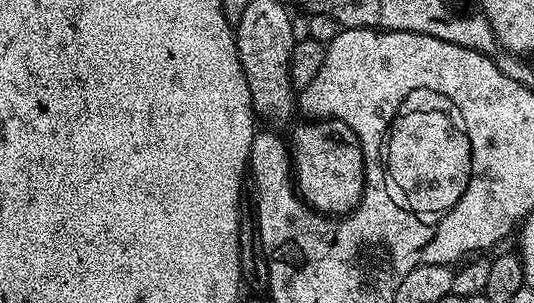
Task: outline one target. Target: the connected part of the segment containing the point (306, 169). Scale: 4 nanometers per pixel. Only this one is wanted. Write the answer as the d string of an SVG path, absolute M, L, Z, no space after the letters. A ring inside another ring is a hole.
M339 119L303 122L307 123L301 124L289 138L296 188L311 210L328 217L345 217L355 210L363 196L365 169L357 133Z

